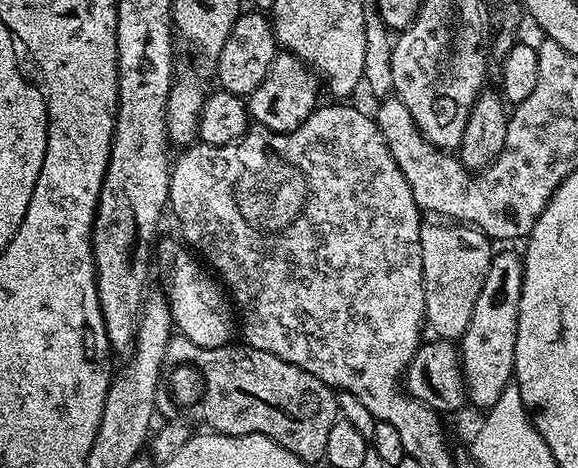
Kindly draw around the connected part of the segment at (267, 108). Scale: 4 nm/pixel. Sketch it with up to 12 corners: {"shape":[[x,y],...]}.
{"shape":[[278,52],[248,96],[250,117],[277,134],[319,105],[320,79]]}

